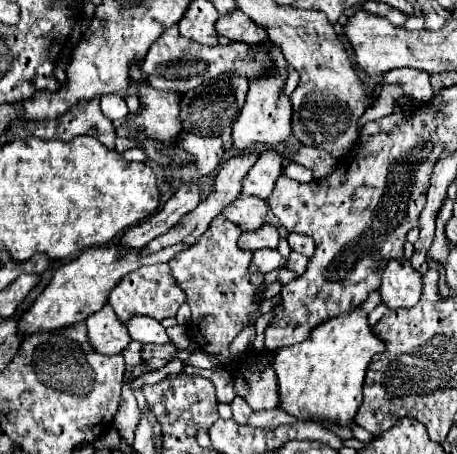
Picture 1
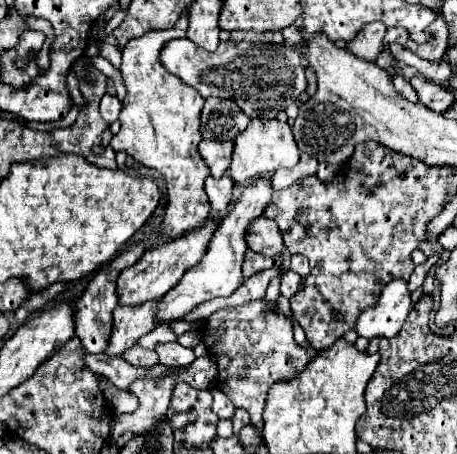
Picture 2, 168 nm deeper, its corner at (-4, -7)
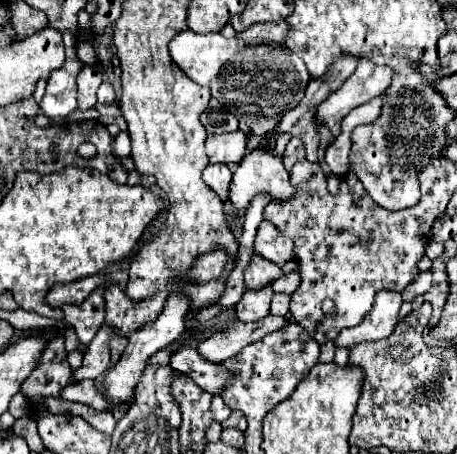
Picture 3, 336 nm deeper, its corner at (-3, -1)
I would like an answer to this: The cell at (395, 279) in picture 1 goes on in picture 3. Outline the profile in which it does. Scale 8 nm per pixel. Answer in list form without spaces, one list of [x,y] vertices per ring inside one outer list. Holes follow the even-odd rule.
[[[381,290],[375,296],[375,304],[371,312],[363,318],[359,326],[343,328],[335,338],[337,346],[355,346],[367,340],[381,340],[391,336],[395,324],[399,320],[399,308],[403,304],[403,296],[399,290]]]

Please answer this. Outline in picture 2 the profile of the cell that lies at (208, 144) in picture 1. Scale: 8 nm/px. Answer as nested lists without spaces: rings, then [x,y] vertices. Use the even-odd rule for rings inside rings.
[[[202,140],[200,146],[198,146],[198,150],[200,150],[200,156],[208,164],[210,174],[214,178],[220,178],[220,176],[226,174],[230,158],[232,158],[234,142],[216,142],[216,140],[208,142],[208,140]]]

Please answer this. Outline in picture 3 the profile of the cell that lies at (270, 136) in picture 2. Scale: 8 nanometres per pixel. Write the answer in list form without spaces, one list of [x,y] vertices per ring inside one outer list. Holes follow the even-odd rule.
[[[257,146],[253,150],[249,150],[243,160],[235,166],[233,170],[233,180],[231,180],[231,192],[229,192],[229,200],[231,204],[239,210],[245,212],[251,198],[257,192],[269,192],[273,200],[287,200],[295,194],[295,188],[289,188],[289,172],[283,166],[283,156],[275,154],[275,148],[271,146],[271,150],[267,150],[267,146]]]

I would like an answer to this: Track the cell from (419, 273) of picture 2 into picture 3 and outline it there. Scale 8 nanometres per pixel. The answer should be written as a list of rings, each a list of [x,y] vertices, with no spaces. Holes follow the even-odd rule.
[[[419,272],[413,282],[409,282],[403,290],[403,300],[415,300],[431,288],[431,272]]]

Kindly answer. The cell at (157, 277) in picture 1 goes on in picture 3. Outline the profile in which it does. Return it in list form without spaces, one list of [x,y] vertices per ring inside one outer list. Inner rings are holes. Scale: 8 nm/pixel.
[[[107,324],[95,334],[93,342],[87,346],[87,352],[83,356],[83,366],[73,372],[75,380],[97,380],[101,378],[111,364],[111,352],[109,352],[109,342],[115,336],[115,330],[111,330]]]

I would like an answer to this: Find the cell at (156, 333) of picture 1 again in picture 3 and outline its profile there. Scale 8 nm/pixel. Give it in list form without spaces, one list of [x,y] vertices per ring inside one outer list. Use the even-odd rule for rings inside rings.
[[[183,346],[181,350],[171,354],[171,362],[169,366],[173,370],[179,370],[183,374],[187,374],[189,378],[193,378],[203,390],[211,392],[211,394],[221,394],[223,386],[229,382],[229,372],[215,364],[205,360],[203,356],[199,356],[199,352],[191,346]]]

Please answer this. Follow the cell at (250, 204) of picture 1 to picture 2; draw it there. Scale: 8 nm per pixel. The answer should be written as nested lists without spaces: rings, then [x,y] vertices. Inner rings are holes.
[[[268,218],[256,220],[252,224],[252,232],[248,232],[248,246],[254,252],[260,252],[262,256],[278,256],[284,252],[284,242],[278,230],[278,224]]]

